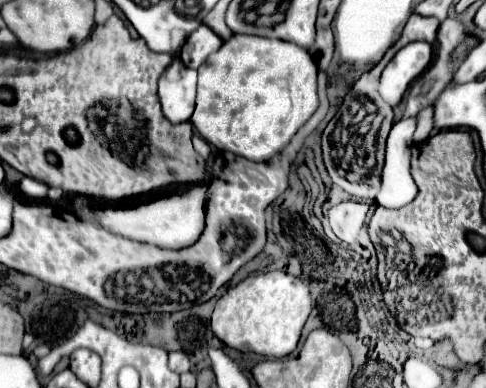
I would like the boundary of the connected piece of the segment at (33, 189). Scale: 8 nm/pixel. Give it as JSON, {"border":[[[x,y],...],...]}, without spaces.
{"border":[[[23,177],[17,189],[23,197],[31,197],[31,199],[47,199],[47,191],[49,191],[49,187],[45,183],[35,181],[31,177]]]}

